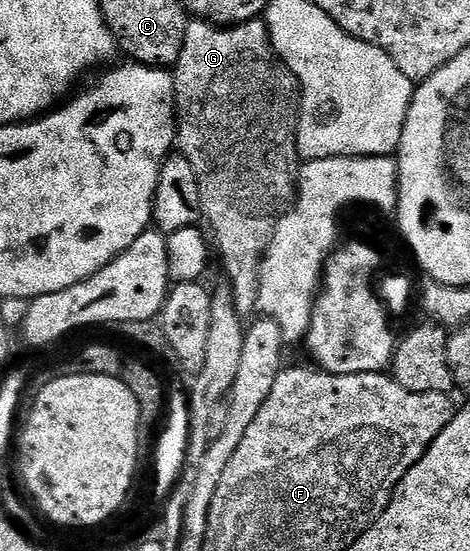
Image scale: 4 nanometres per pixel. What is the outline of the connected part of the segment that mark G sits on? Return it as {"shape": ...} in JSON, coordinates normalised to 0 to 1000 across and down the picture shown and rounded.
{"shape":[[[426,33],[404,34],[394,51],[389,91],[364,136],[368,174],[377,181],[372,261],[383,281],[406,294],[406,309],[415,309],[434,405],[445,405],[443,419],[457,437],[460,463],[462,457],[470,463],[477,506],[496,530],[504,568],[521,577],[547,557],[555,474],[572,452],[581,412],[626,368],[632,352],[632,218],[640,211],[632,143],[581,93],[572,51],[555,33],[494,47],[464,47]]]}

